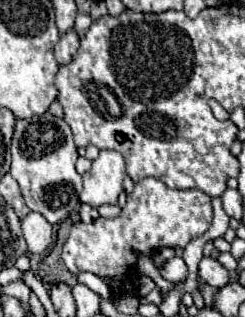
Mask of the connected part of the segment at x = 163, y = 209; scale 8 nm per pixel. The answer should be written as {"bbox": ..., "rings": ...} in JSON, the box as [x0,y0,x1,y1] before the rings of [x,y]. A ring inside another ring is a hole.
{"bbox":[63,179,211,297],"rings":[[[143,179],[127,197],[127,203],[119,217],[99,217],[93,223],[79,221],[71,227],[69,239],[63,245],[63,261],[65,267],[75,275],[91,271],[103,279],[111,279],[111,295],[119,297],[123,293],[121,281],[135,275],[137,257],[149,255],[163,247],[185,249],[189,241],[201,237],[209,229],[211,219],[211,197],[203,191],[177,191],[167,187],[159,179]]]}

